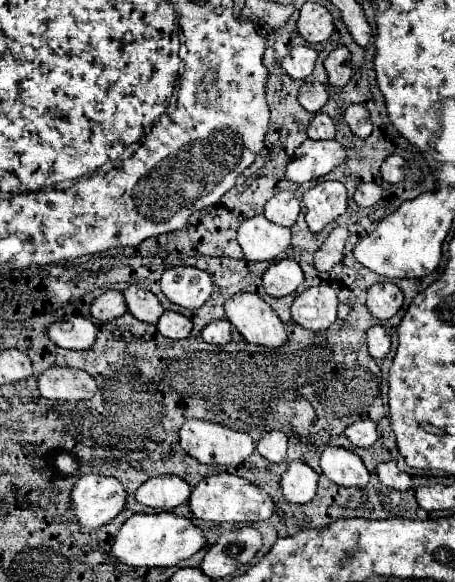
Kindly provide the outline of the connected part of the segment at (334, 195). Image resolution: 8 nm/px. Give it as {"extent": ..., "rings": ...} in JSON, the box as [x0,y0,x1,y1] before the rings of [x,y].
{"extent":[302,182,348,232],"rings":[[[320,182],[302,196],[306,204],[306,222],[312,232],[320,232],[348,208],[348,192],[342,182]]]}

